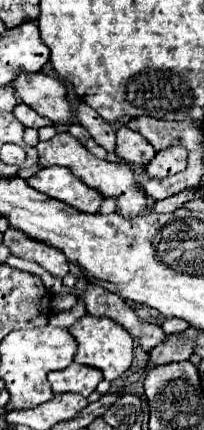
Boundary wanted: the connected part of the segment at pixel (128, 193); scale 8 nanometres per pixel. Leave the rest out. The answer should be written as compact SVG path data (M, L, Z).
M60 132L48 142L38 142L36 150L38 150L38 156L40 156L38 164L42 168L46 168L46 166L66 166L86 186L98 190L104 198L114 198L116 200L116 212L120 216L136 218L146 210L146 194L144 194L142 188L138 188L134 170L126 162L108 162L108 160L100 160L100 158L88 154L88 150L84 150L84 146L80 146L80 142L76 142L76 138L72 138L68 132Z

